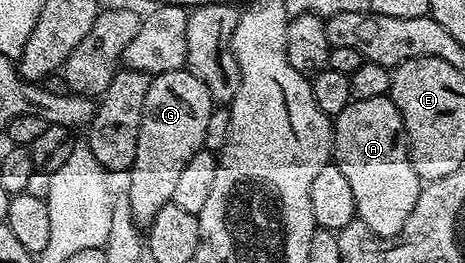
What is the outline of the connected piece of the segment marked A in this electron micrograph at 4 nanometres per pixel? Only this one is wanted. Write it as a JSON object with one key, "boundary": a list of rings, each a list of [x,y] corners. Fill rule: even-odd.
{"boundary":[[[387,95],[369,98],[366,101],[352,100],[334,117],[332,126],[331,159],[346,174],[346,182],[350,182],[350,191],[354,194],[356,220],[365,224],[375,236],[397,236],[406,226],[406,218],[414,210],[418,202],[418,194],[422,187],[419,174],[408,157],[408,141],[404,134],[404,119],[398,106]]]}

